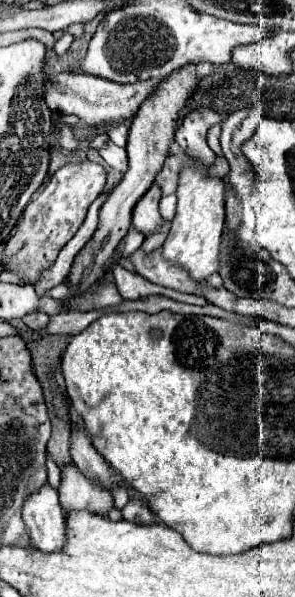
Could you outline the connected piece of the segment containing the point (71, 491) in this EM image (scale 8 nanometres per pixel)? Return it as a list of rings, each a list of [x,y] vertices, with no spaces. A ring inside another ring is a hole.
[[[65,466],[61,472],[59,502],[65,512],[87,510],[99,516],[109,516],[113,508],[113,494],[97,488],[75,466]]]

